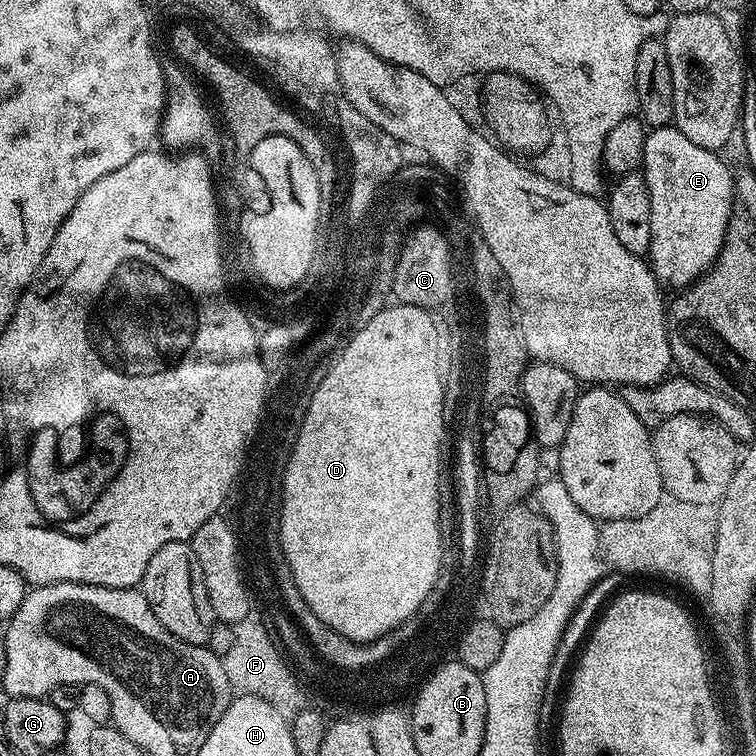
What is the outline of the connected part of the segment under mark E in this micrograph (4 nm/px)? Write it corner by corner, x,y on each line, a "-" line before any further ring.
674,126
654,128
646,138
642,175
650,190
650,250
647,259
661,285
668,284
675,290
683,290
700,279
711,268
724,245
728,221
734,215
734,195
731,170
720,152
711,152
702,146
694,146
686,134

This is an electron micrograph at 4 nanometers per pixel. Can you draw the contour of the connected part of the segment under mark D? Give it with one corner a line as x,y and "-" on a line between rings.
396,302
385,306
376,317
366,323
364,329
354,333
332,360
326,378
314,390
310,406
306,410
306,418
300,431
296,433
296,441
285,466
280,542
285,560
289,563
289,571
293,574
293,581
306,605
326,626
360,644
369,644
406,623
424,605
424,600
431,594
439,576
439,474
441,444
445,436
446,401
443,398
443,382
439,378
437,351
442,346
442,340
436,324
438,325
437,317
429,309

